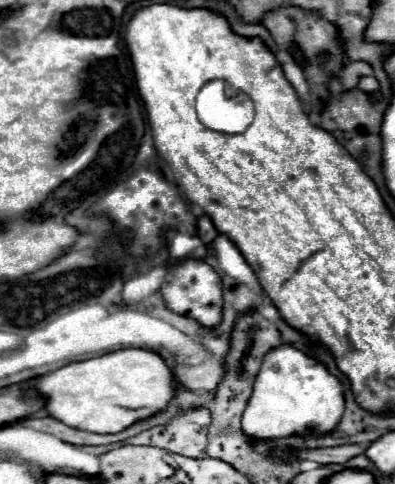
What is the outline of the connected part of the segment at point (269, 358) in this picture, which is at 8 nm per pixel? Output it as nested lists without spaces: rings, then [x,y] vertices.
[[[280,346],[264,356],[264,364],[254,382],[254,394],[242,418],[242,426],[248,438],[260,438],[260,440],[276,440],[276,438],[306,436],[306,434],[326,436],[336,428],[336,422],[340,422],[342,412],[344,412],[344,394],[340,382],[332,374],[328,374],[326,368],[318,364],[314,358],[306,356],[304,352],[292,346]]]

